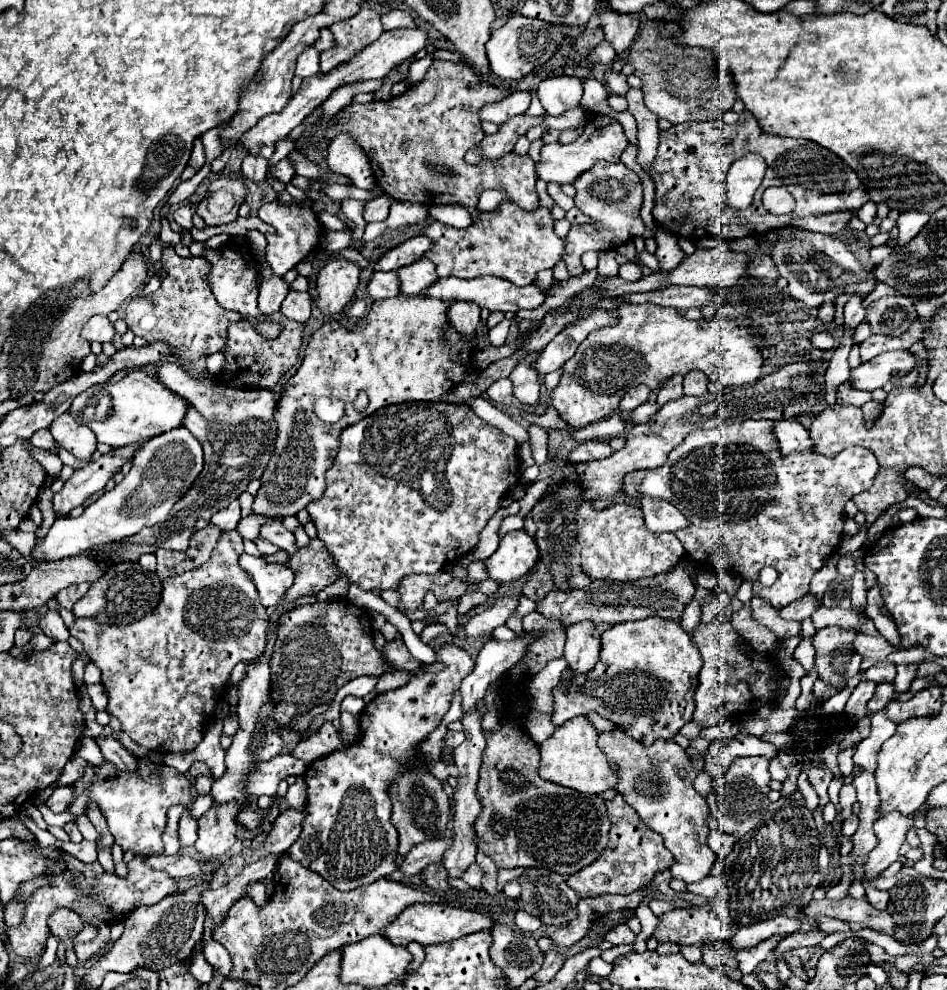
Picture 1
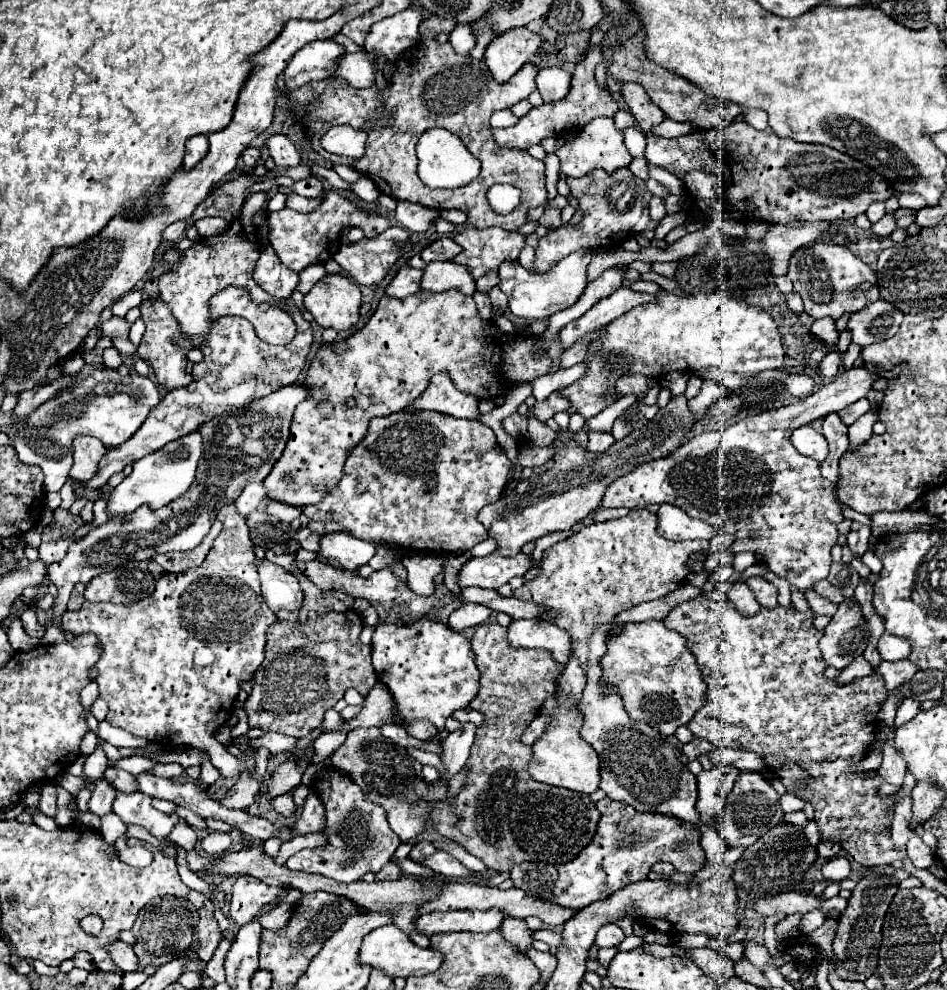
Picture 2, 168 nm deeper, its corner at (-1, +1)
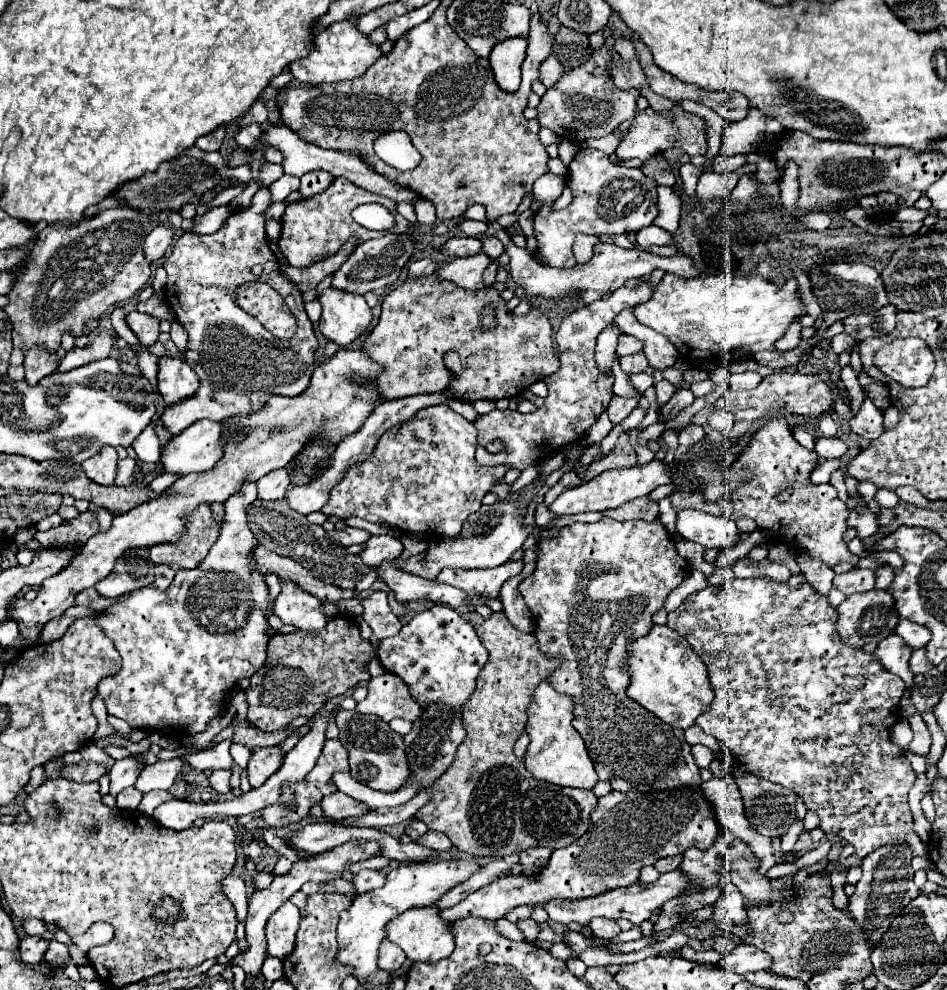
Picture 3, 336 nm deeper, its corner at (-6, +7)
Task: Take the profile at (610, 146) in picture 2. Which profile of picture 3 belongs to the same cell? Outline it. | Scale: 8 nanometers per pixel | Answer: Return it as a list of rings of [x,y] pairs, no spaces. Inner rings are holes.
[[[681,106],[671,108],[669,112],[655,112],[651,108],[645,108],[641,112],[637,112],[637,116],[631,122],[631,128],[627,134],[621,134],[621,142],[615,150],[615,156],[621,160],[631,160],[631,158],[639,158],[639,160],[649,160],[651,156],[669,150],[669,148],[681,148],[683,152],[687,152],[689,156],[695,154],[707,154],[707,140],[705,140],[705,122],[695,116],[685,112]]]

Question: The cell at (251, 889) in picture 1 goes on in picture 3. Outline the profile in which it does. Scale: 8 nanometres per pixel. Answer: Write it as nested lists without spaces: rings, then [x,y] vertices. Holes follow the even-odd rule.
[[[285,902],[267,922],[267,952],[275,958],[285,958],[295,946],[295,932],[299,928],[299,908]]]

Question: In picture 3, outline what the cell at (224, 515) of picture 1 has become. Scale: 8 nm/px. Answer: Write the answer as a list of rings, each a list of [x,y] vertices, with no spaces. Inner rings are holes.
[[[285,468],[273,470],[257,480],[257,488],[261,500],[281,500],[289,488],[289,472]]]

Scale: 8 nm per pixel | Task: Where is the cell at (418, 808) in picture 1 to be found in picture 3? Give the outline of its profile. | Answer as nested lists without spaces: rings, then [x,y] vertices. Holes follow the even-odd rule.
[[[343,710],[337,716],[337,726],[341,732],[341,742],[349,752],[351,776],[357,782],[363,782],[379,792],[397,792],[407,782],[411,766],[405,754],[403,736],[393,732],[387,722],[371,714],[357,714],[351,710]]]

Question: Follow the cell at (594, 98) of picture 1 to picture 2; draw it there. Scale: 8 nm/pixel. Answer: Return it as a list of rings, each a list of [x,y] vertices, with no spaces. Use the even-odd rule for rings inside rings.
[[[594,46],[586,52],[584,60],[576,66],[574,74],[572,74],[572,82],[570,82],[570,92],[568,96],[564,96],[558,102],[546,102],[538,108],[532,108],[526,116],[520,118],[520,122],[512,128],[498,128],[494,130],[494,140],[504,146],[504,148],[520,148],[520,150],[528,150],[534,144],[540,144],[540,140],[550,138],[550,136],[566,136],[566,134],[576,134],[580,132],[590,120],[598,118],[598,116],[606,116],[606,118],[614,118],[614,114],[618,112],[618,104],[614,102],[614,98],[602,90],[596,80],[594,80],[594,68],[604,60],[602,56],[602,48]]]

